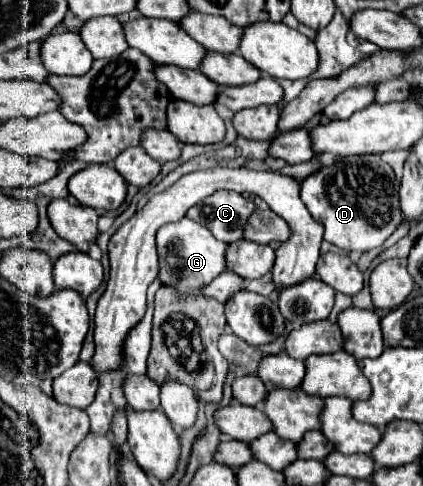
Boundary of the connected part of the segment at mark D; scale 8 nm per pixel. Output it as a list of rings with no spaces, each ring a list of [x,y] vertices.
[[[356,155],[306,177],[300,197],[314,221],[324,225],[324,239],[328,243],[344,251],[364,253],[380,247],[402,223],[398,187],[392,167],[380,161],[380,155]]]

